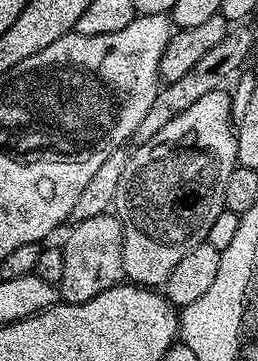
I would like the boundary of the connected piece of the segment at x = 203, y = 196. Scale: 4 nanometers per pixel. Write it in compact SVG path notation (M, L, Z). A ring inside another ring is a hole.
M218 89L207 93L207 97L199 97L195 105L187 105L186 111L179 113L175 121L163 125L151 141L130 154L112 206L123 229L123 269L130 284L160 288L167 277L171 277L171 269L175 269L191 249L208 240L215 217L225 210L223 189L227 189L227 177L231 177L234 167L238 166L236 141L230 92Z

